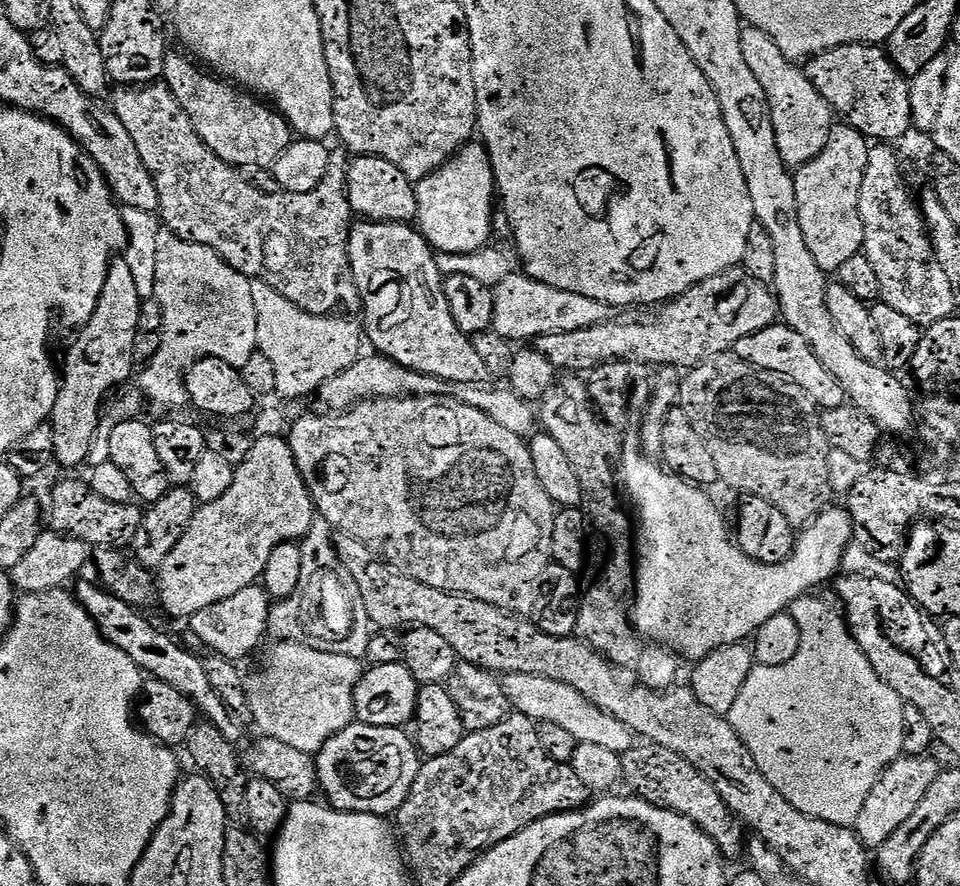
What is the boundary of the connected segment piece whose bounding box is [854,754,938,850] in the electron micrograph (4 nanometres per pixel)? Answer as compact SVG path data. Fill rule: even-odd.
M901 755L900 759L894 761L882 773L858 814L854 831L856 837L869 850L883 849L887 845L890 834L894 834L894 830L898 830L898 826L902 826L902 822L906 822L906 818L910 818L910 814L914 814L918 802L922 802L926 790L930 790L930 782L934 782L938 765L928 756L908 755Z

